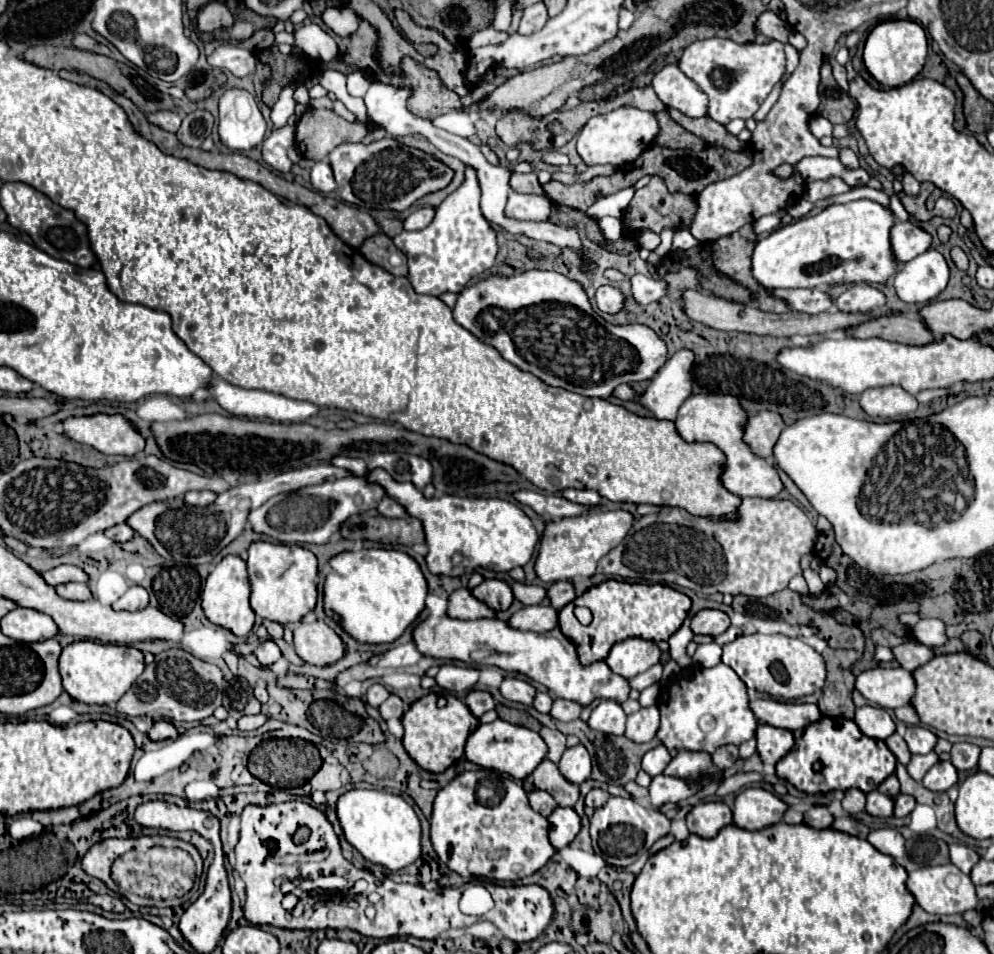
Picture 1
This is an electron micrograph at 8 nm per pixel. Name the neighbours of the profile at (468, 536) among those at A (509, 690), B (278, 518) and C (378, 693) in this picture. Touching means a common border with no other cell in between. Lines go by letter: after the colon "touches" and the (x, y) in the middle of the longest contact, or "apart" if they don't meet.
A: apart
B: touches (370, 482)
C: apart

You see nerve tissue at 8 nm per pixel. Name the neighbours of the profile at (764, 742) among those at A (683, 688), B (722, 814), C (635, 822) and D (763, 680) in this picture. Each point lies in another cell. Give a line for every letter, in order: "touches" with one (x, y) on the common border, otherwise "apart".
A: touches (756, 730)
B: apart
C: apart
D: apart

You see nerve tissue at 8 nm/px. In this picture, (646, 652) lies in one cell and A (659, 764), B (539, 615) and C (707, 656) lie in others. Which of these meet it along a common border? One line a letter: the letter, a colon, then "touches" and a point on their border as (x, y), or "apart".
A: apart
B: apart
C: apart

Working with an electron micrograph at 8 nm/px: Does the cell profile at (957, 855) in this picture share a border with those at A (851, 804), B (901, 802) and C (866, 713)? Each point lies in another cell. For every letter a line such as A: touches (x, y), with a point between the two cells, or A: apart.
A: apart
B: apart
C: apart

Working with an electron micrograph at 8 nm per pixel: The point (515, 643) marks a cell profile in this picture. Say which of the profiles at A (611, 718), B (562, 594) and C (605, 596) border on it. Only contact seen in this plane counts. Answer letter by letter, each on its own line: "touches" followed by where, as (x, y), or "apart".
A: touches (611, 700)
B: apart
C: touches (576, 650)

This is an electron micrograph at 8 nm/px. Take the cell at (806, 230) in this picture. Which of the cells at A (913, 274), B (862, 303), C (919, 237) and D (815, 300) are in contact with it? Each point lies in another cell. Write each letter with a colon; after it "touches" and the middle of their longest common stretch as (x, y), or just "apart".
A: touches (899, 269)
B: touches (862, 283)
C: touches (892, 244)
D: touches (799, 288)

